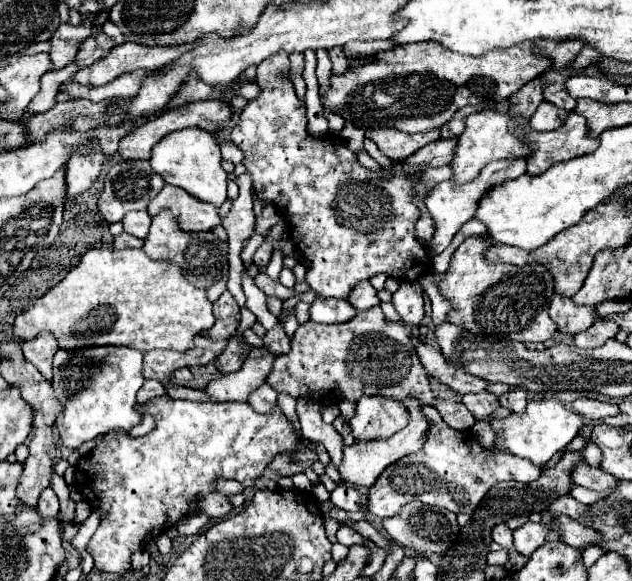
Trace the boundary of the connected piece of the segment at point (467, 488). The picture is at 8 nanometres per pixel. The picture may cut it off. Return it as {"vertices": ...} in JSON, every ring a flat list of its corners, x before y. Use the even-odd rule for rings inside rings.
{"vertices":[[422,405,422,415,430,421,424,447,418,453,388,465,388,469,382,471,382,477,378,477,378,481,368,489,368,511,376,517,392,517,410,501,440,505,454,513,470,515,492,485,503,481,530,483,540,477,540,467,534,467,530,461,498,449,488,451,470,431,456,431,448,427,432,405]]}

